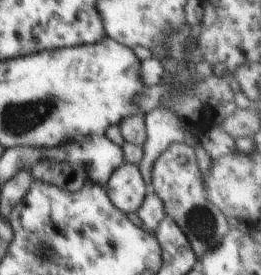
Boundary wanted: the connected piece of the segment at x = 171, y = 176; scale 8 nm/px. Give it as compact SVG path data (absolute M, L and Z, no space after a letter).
M187 143L171 144L151 167L152 192L163 201L163 210L171 217L187 237L197 258L215 250L225 234L231 230L227 218L217 206L208 201L194 148Z

